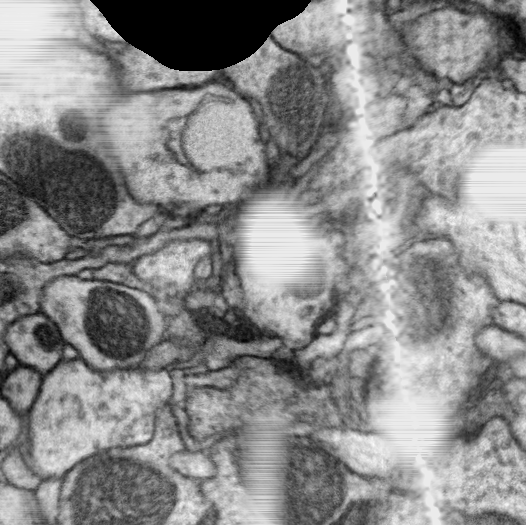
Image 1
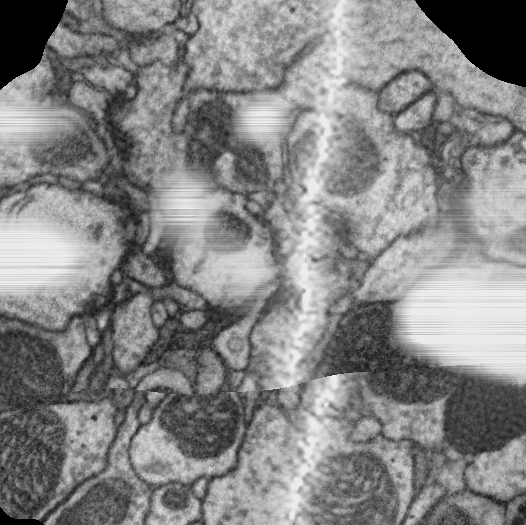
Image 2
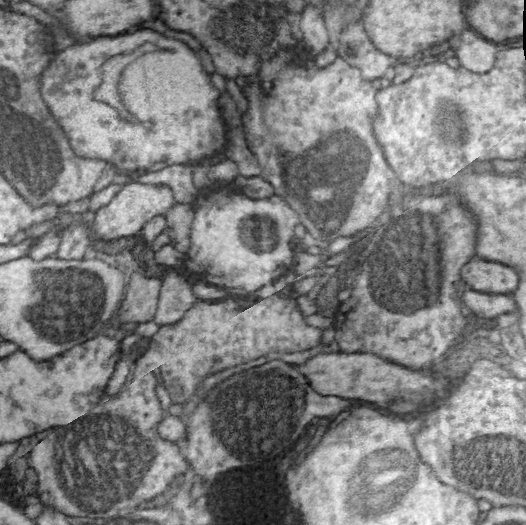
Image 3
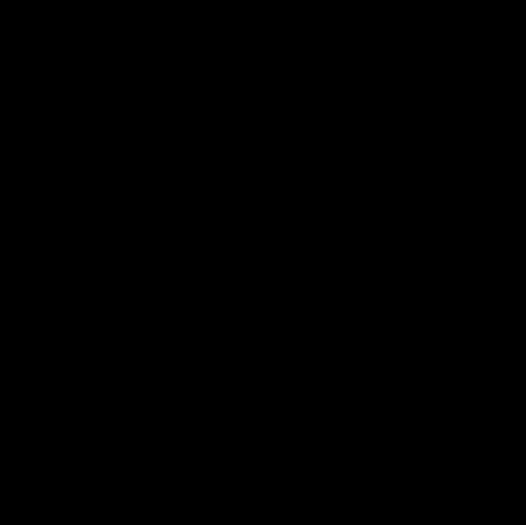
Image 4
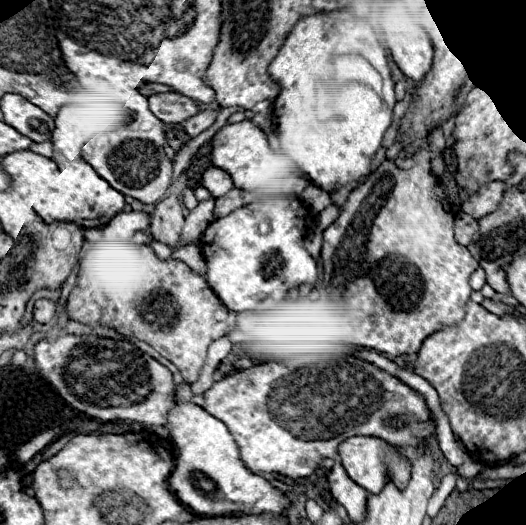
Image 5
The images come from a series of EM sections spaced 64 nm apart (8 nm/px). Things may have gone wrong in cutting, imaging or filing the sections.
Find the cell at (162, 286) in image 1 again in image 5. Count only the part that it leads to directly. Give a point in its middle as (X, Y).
(239, 148)

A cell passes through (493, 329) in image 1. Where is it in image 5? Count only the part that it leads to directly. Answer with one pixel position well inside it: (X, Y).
(353, 499)

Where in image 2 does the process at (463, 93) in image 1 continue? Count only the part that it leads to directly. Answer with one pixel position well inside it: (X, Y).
(188, 23)

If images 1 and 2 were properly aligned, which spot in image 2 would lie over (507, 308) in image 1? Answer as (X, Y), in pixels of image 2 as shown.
(390, 91)

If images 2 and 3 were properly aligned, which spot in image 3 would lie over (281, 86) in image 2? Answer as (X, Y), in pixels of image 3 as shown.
(413, 189)

